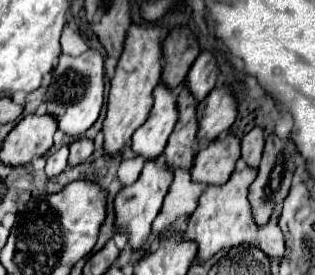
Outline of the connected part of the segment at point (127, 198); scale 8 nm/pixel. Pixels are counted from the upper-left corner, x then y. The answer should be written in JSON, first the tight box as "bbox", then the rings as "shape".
{"bbox":[113,160,173,252],"shape":[[[149,160],[143,166],[139,178],[131,186],[121,188],[119,194],[115,196],[115,200],[113,200],[113,206],[115,206],[115,230],[125,232],[129,236],[129,244],[131,244],[131,248],[135,252],[145,246],[145,242],[147,242],[147,238],[151,234],[151,222],[159,214],[159,210],[163,206],[163,198],[165,198],[169,186],[171,186],[171,182],[173,182],[173,172],[163,162]]]}

